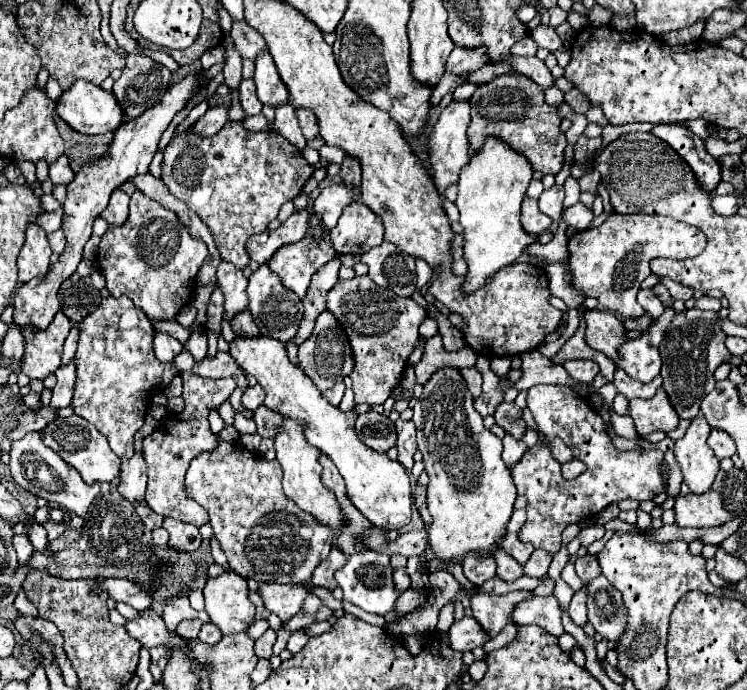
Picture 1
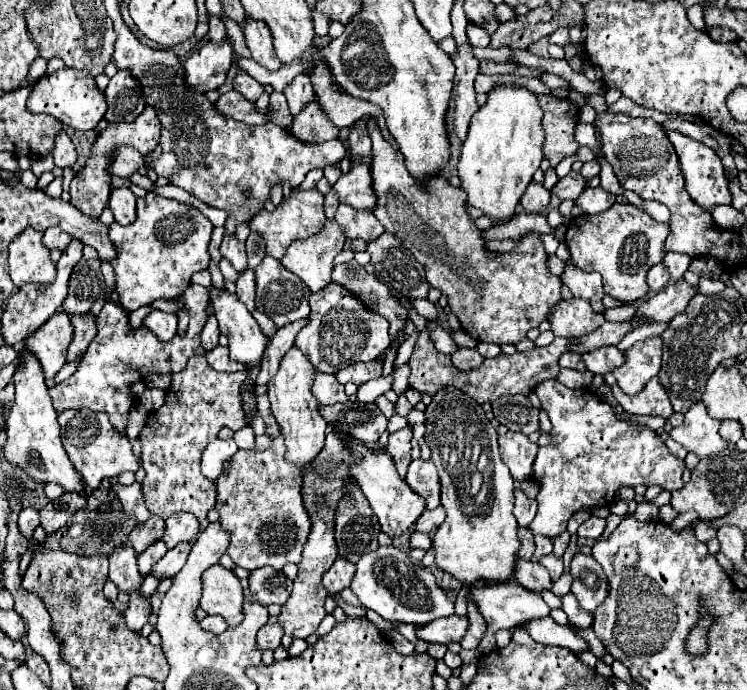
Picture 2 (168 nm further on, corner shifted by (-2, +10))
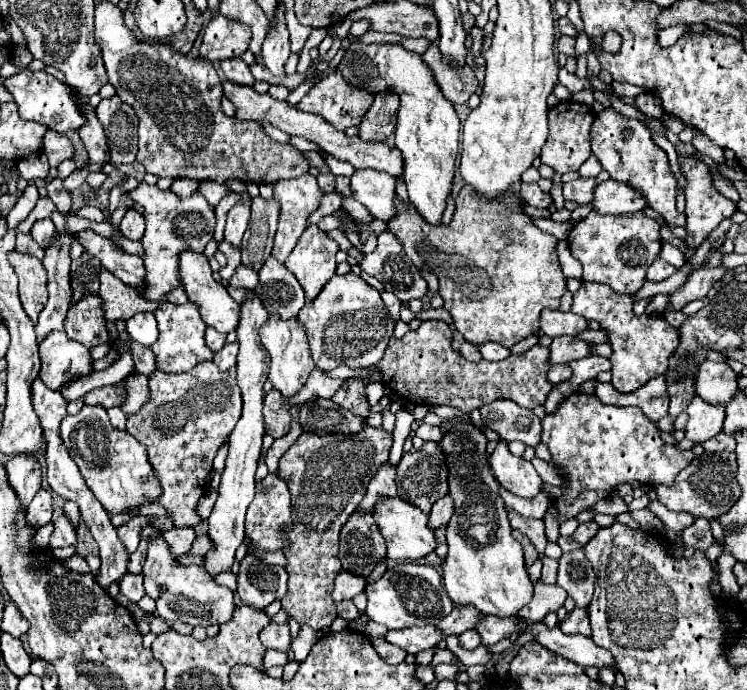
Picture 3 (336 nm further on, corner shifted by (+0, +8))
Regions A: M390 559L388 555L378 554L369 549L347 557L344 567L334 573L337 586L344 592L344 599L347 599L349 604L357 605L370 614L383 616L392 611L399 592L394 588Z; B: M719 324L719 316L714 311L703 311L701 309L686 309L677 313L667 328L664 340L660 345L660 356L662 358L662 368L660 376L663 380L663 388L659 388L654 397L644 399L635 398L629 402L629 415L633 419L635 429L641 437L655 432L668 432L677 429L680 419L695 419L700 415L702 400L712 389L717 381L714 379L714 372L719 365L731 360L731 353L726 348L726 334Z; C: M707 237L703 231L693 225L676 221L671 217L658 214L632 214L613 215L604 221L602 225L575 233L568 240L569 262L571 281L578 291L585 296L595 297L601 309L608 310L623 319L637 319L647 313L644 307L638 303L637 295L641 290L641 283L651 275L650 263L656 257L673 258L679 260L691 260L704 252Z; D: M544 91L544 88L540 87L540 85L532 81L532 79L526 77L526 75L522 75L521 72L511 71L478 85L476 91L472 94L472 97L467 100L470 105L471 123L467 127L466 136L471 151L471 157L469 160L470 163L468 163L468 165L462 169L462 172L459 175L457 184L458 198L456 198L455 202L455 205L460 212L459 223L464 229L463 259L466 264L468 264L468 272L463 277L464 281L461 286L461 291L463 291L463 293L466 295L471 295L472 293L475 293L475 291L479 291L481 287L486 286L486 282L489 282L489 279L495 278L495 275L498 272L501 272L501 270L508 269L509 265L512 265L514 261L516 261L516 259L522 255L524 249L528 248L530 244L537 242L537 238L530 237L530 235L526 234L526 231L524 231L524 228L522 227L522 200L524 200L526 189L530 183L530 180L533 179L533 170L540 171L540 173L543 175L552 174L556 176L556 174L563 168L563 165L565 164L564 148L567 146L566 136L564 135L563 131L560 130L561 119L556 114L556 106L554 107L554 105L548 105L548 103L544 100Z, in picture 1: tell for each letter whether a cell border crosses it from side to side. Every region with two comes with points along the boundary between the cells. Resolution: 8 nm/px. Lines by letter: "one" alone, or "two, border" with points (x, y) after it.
A: one
B: two, border (662, 389), (665, 391), (674, 412), (680, 418)
C: one
D: two, border (471, 154), (480, 148), (489, 137), (496, 137), (519, 152), (528, 161), (532, 170)

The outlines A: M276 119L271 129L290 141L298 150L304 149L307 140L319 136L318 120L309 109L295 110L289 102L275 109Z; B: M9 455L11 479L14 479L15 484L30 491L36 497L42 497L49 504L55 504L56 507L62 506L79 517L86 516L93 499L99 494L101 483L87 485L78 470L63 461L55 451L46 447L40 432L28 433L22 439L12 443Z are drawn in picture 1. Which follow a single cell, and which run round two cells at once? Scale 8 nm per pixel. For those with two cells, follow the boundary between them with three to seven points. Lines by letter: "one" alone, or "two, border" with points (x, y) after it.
A: two, border (296, 110), (298, 126), (301, 133), (307, 139)
B: one

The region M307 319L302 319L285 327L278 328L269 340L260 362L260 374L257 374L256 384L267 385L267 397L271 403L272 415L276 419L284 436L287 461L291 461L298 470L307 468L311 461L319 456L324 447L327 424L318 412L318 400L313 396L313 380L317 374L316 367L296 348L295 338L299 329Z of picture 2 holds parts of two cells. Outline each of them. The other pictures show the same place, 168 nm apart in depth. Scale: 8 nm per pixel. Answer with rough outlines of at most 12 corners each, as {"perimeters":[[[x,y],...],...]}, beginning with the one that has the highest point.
{"perimeters":[[[307,319],[278,328],[260,362],[257,385],[268,385]],[[296,348],[268,381],[287,461],[307,468],[327,424],[313,396],[316,367]]]}

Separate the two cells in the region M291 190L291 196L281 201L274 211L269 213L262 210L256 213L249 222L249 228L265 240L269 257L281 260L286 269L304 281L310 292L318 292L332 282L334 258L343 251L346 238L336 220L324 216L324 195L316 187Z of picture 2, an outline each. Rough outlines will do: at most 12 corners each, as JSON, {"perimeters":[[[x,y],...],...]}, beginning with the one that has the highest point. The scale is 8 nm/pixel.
{"perimeters":[[[292,188],[272,212],[259,211],[251,232],[281,260],[294,241],[320,232],[324,195]],[[326,218],[320,232],[291,243],[281,263],[310,292],[332,282],[344,232]]]}

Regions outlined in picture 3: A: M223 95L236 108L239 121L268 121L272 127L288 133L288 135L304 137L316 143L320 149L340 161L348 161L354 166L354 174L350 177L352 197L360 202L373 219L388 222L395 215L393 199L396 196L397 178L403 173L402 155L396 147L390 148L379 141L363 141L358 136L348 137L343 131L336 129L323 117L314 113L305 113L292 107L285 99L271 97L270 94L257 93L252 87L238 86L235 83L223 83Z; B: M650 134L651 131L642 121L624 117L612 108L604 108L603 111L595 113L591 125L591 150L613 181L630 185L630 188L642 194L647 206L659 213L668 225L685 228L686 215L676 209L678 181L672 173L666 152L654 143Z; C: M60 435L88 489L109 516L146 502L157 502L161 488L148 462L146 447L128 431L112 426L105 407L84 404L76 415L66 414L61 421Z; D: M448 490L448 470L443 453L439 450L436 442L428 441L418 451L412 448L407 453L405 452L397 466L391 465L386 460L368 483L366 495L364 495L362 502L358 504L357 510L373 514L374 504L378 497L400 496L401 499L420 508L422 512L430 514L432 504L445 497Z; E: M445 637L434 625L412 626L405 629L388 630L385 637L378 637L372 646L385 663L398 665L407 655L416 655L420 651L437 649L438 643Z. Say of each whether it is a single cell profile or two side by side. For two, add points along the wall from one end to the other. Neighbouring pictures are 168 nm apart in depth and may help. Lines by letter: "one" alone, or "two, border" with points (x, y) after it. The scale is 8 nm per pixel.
A: two, border (355, 170), (359, 168), (374, 168), (391, 174), (396, 178)
B: one
C: one
D: two, border (397, 466), (396, 481), (397, 495)
E: two, border (384, 638), (395, 646), (399, 646), (408, 654)

